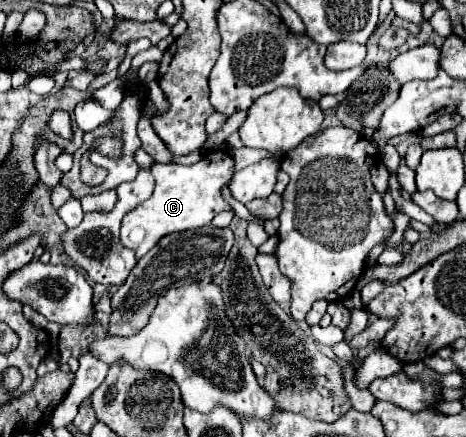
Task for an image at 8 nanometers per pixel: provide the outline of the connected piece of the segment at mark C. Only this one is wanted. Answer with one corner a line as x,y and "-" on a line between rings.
215,149
203,153
203,159
195,165
153,163
151,173
155,177
153,195
127,213
121,223
121,243
133,249
137,259
151,251
165,235
209,225
217,213
229,209
221,197
221,187
233,175
233,159
227,151

